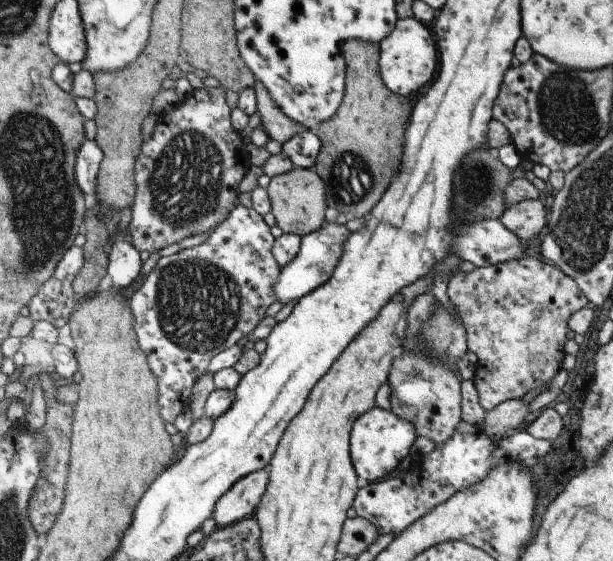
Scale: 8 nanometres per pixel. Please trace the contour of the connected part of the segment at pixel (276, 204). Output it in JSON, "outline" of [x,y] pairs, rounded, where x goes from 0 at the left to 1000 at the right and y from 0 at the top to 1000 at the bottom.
{"outline":[[[478,298],[467,310],[442,314],[436,333],[436,348],[440,360],[444,385],[449,401],[463,417],[483,417],[496,421],[519,410],[529,396],[529,374],[532,374],[530,328],[511,301]]]}

